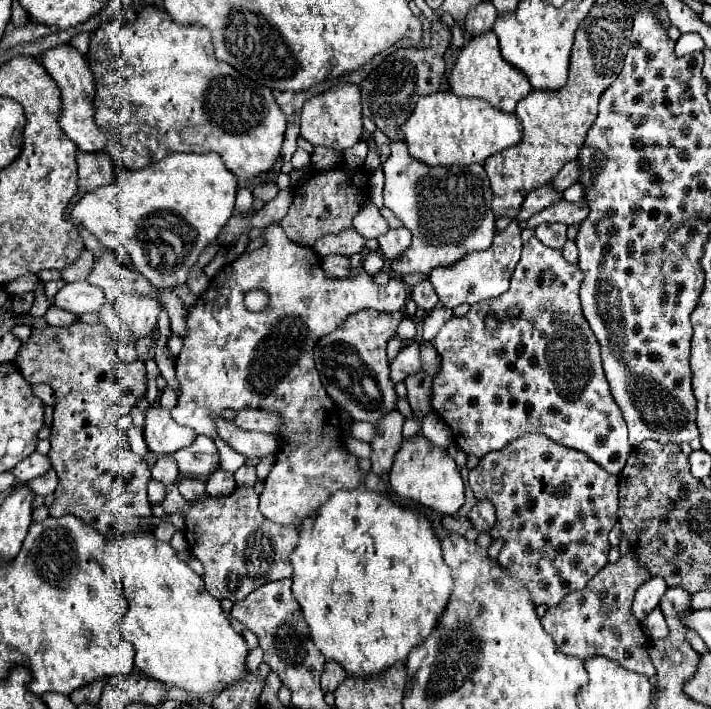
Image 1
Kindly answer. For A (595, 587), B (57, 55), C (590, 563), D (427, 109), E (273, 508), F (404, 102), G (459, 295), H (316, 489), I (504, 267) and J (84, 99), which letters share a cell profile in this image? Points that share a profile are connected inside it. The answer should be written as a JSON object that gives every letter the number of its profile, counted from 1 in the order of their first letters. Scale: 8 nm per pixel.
{"A":1,"B":2,"C":3,"D":4,"E":5,"F":6,"G":7,"H":5,"I":7,"J":2}

